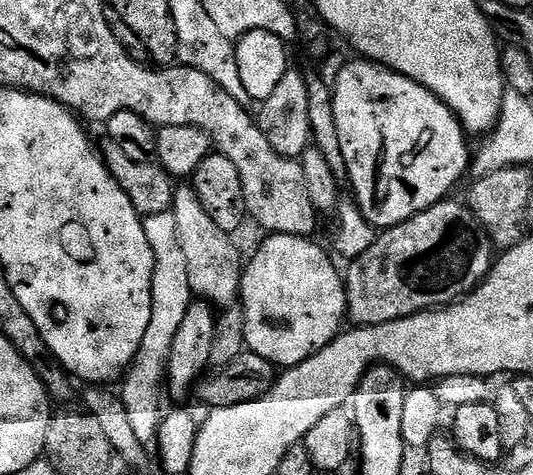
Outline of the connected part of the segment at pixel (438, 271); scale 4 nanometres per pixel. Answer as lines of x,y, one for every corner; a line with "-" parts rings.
446,198
441,203
431,206
394,228
384,229
377,240
362,256
348,261
349,269
344,269
345,307
347,316
354,325
368,326
395,322
399,318
414,316
435,308
444,308
469,295
495,263
495,249
485,228
473,217
473,211
464,203
456,204
453,198

